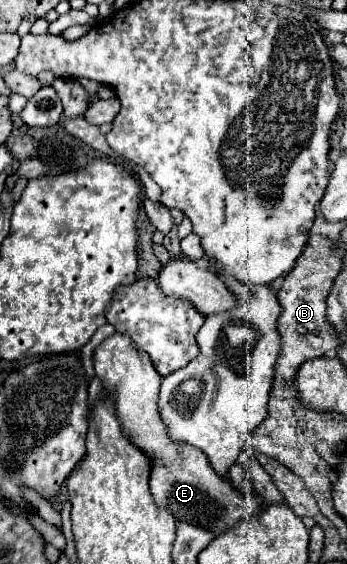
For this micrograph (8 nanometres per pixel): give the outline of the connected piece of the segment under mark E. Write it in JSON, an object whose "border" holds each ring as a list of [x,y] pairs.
{"border":[[[114,333],[106,337],[94,351],[94,369],[102,379],[102,387],[108,395],[114,397],[118,407],[118,417],[122,421],[124,433],[132,443],[148,451],[154,459],[150,491],[154,501],[160,507],[168,507],[178,521],[196,523],[210,529],[214,535],[224,533],[238,519],[244,519],[248,513],[260,511],[260,503],[248,499],[240,493],[230,481],[218,477],[210,467],[206,455],[196,447],[178,447],[168,439],[168,427],[158,415],[158,391],[160,391],[160,373],[152,367],[146,351],[140,351],[132,339],[124,333]]]}

